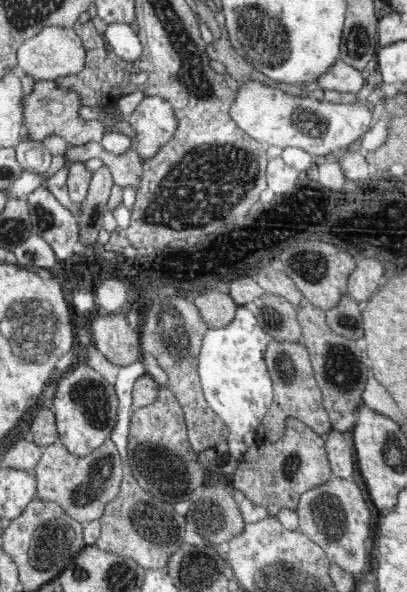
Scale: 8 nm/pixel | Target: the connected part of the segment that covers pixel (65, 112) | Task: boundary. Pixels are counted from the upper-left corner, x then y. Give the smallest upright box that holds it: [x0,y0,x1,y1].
[22,81,135,146]

